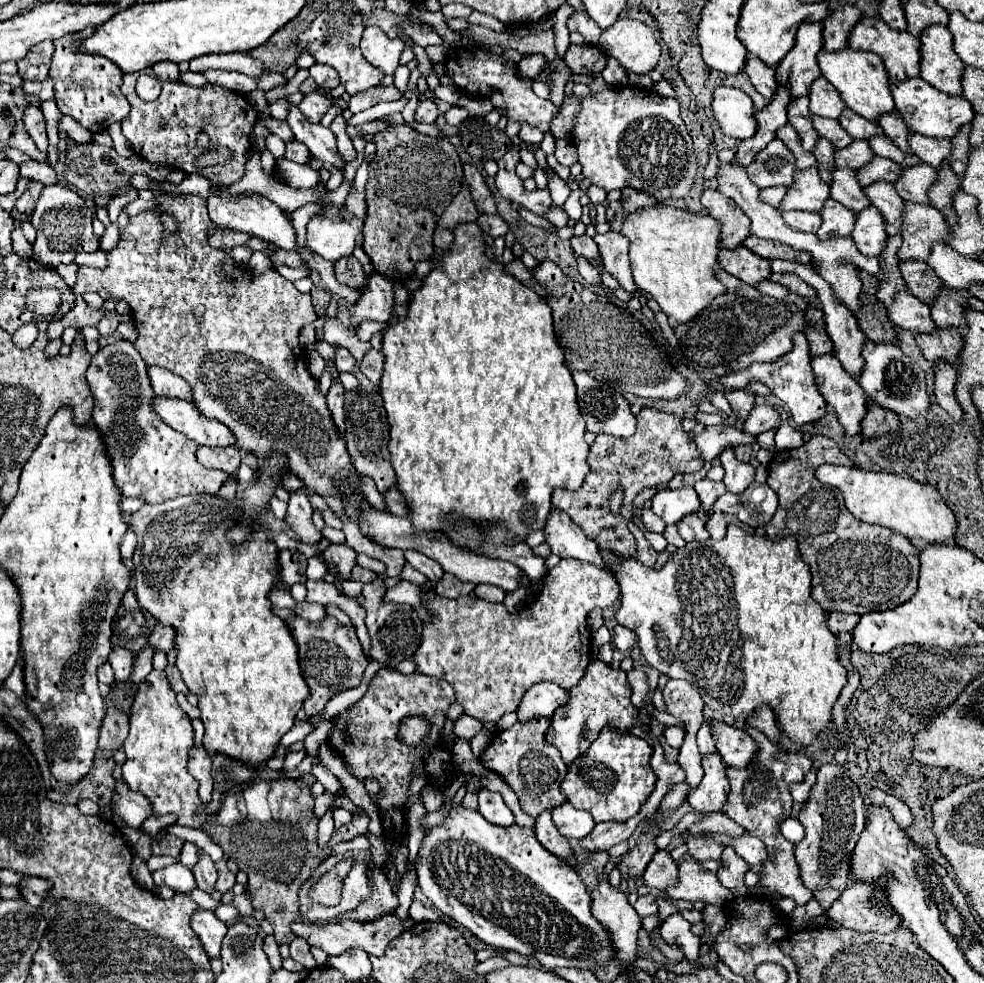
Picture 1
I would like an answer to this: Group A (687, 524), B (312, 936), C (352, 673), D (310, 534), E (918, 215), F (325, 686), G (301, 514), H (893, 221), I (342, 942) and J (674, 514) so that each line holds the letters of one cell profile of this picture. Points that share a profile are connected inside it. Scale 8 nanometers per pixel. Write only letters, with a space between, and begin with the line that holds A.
A
B I
C F
D G
E
H
J

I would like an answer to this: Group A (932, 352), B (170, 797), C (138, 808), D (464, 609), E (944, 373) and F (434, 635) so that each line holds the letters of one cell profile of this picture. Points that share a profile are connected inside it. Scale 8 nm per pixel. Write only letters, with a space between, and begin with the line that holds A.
A
B
C
D F
E

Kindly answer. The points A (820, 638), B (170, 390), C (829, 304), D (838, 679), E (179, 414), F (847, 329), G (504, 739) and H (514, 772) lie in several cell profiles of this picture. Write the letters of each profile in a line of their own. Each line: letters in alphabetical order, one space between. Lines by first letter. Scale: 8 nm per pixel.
A D
B
C F
E
G H

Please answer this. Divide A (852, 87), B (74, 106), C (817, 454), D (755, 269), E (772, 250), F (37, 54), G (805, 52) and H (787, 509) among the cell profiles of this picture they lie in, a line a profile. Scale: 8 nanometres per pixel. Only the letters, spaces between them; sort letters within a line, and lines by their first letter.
A
B
C H
D
E
F
G

